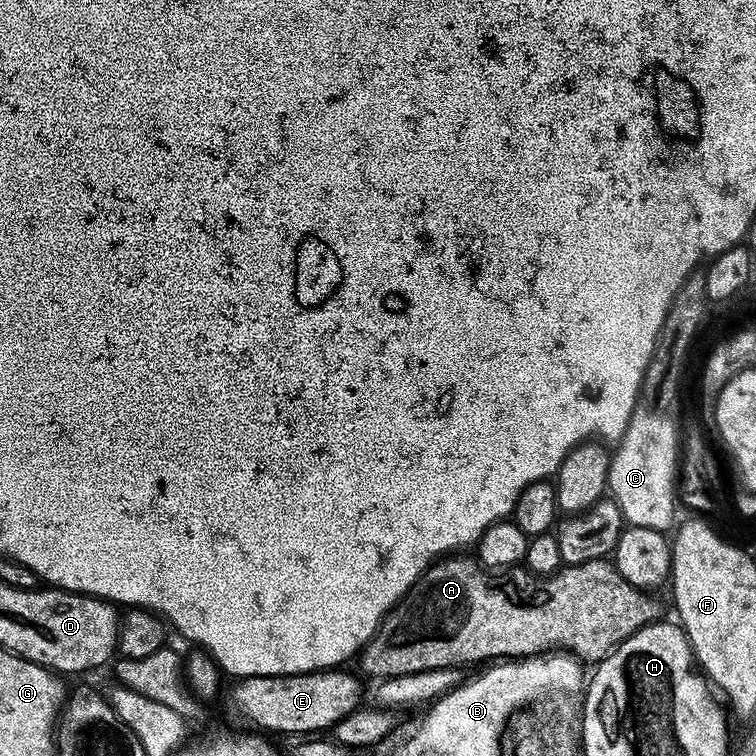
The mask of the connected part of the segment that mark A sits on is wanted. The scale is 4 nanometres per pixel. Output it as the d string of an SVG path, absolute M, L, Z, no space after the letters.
M440 558L435 561L428 569L423 572L414 582L412 589L403 596L390 611L384 615L372 639L364 645L359 653L360 660L359 671L365 677L374 676L372 678L385 678L391 676L418 674L420 671L438 670L442 667L452 667L463 669L466 664L478 664L482 660L484 662L496 662L501 658L523 658L525 656L538 656L547 654L553 650L563 650L576 657L581 662L599 662L605 660L606 657L615 650L619 644L626 638L630 638L640 628L645 628L647 624L655 624L661 619L660 604L655 600L653 593L648 590L636 588L630 582L626 582L626 578L622 578L622 574L615 566L613 566L606 558L592 559L590 562L582 564L574 564L571 566L561 567L560 571L553 573L547 577L532 592L529 600L524 600L524 596L512 584L503 584L500 580L488 580L489 573L485 571L479 560L469 558L469 560L456 560L460 558Z

